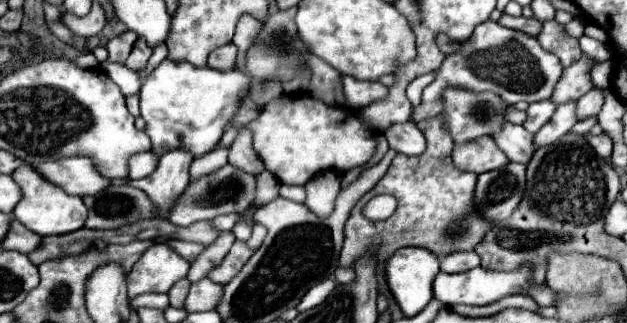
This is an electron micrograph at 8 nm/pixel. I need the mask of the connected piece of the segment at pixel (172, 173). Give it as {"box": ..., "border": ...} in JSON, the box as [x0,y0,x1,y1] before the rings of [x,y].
{"box":[129,149,194,211],"border":[[[172,149],[160,157],[160,163],[152,175],[130,180],[129,184],[142,189],[158,205],[160,211],[168,211],[190,181],[188,169],[192,159],[194,157],[190,151]]]}

